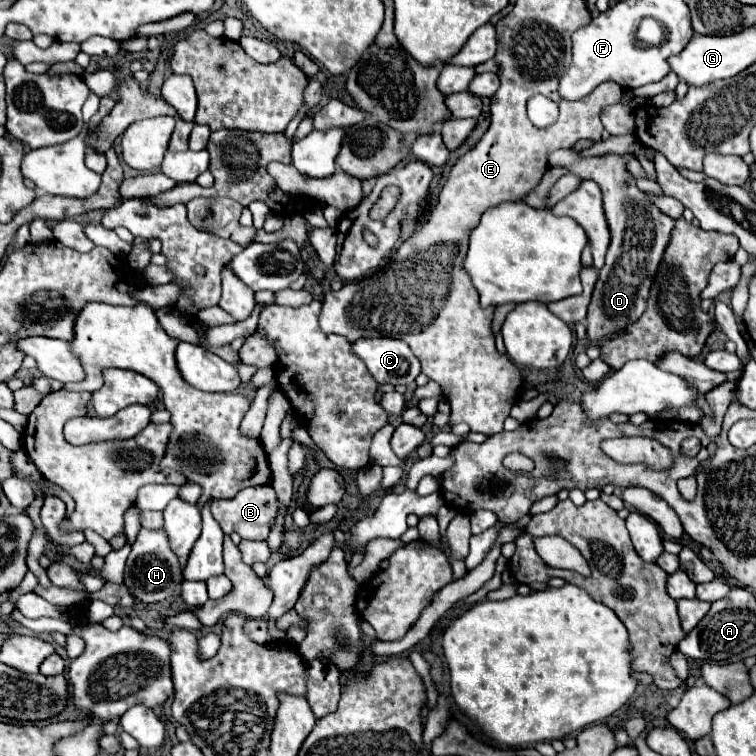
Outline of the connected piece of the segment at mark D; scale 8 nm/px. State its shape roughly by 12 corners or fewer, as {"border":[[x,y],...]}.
{"border":[[553,151],[551,167],[603,191],[611,245],[587,337],[647,307],[675,221],[635,187],[621,155]]}

